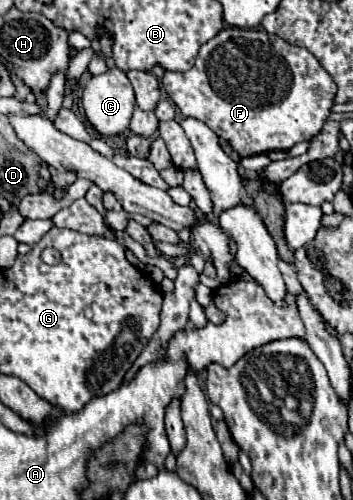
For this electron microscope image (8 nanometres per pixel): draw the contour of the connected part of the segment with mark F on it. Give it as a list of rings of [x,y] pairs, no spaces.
[[[262,28],[220,30],[200,48],[196,64],[188,72],[166,70],[162,84],[184,116],[204,122],[220,138],[228,140],[242,158],[270,150],[290,150],[294,144],[316,136],[330,116],[330,108],[334,104],[332,98],[337,90],[334,80],[308,50],[292,46],[278,36],[268,36]]]

